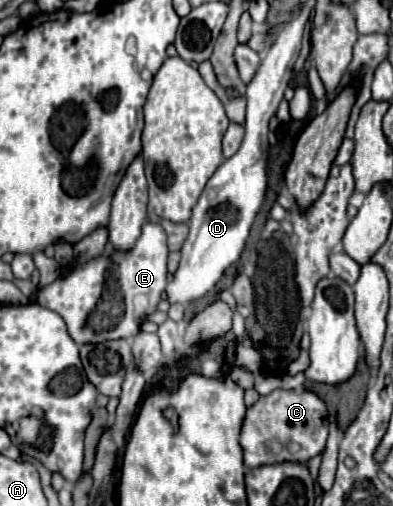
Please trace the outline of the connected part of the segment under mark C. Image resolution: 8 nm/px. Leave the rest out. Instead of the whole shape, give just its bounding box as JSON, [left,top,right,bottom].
[240,390,328,468]

